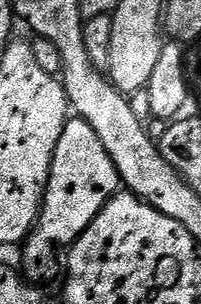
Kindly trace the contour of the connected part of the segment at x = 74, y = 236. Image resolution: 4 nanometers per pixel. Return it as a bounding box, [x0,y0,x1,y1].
[19,119,121,286]

